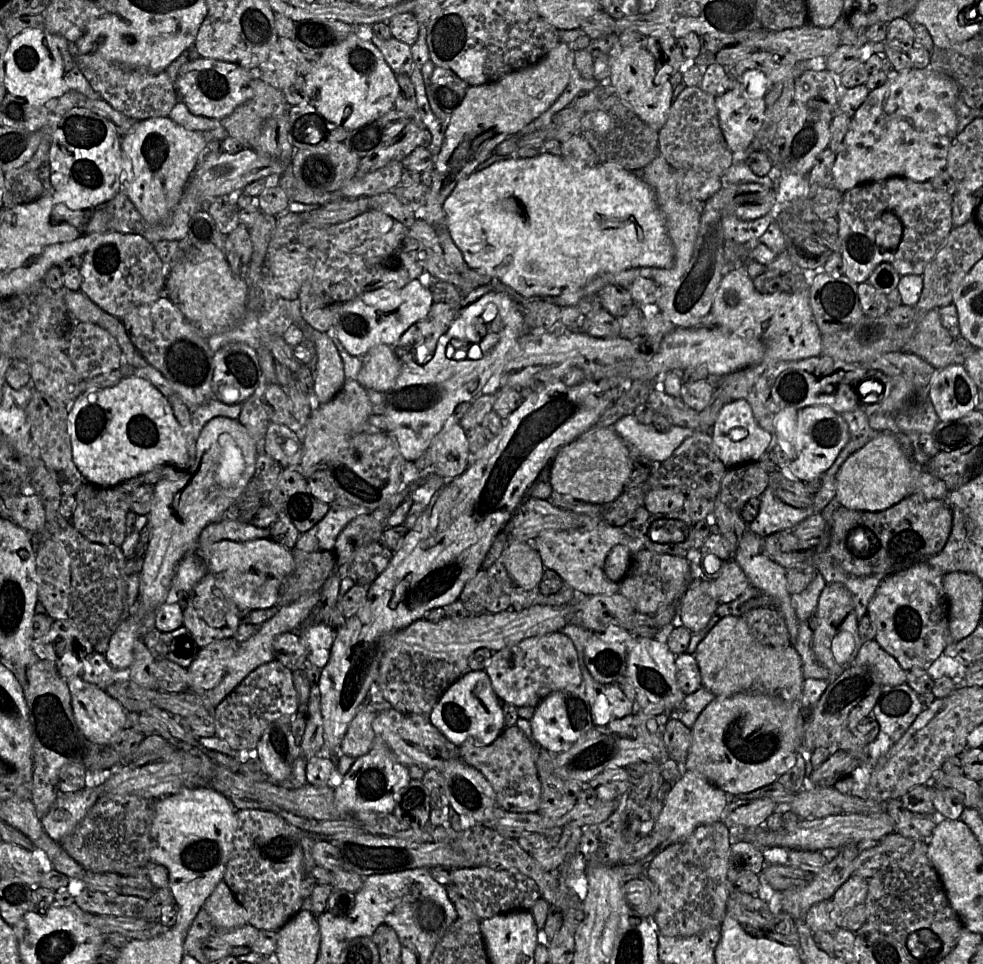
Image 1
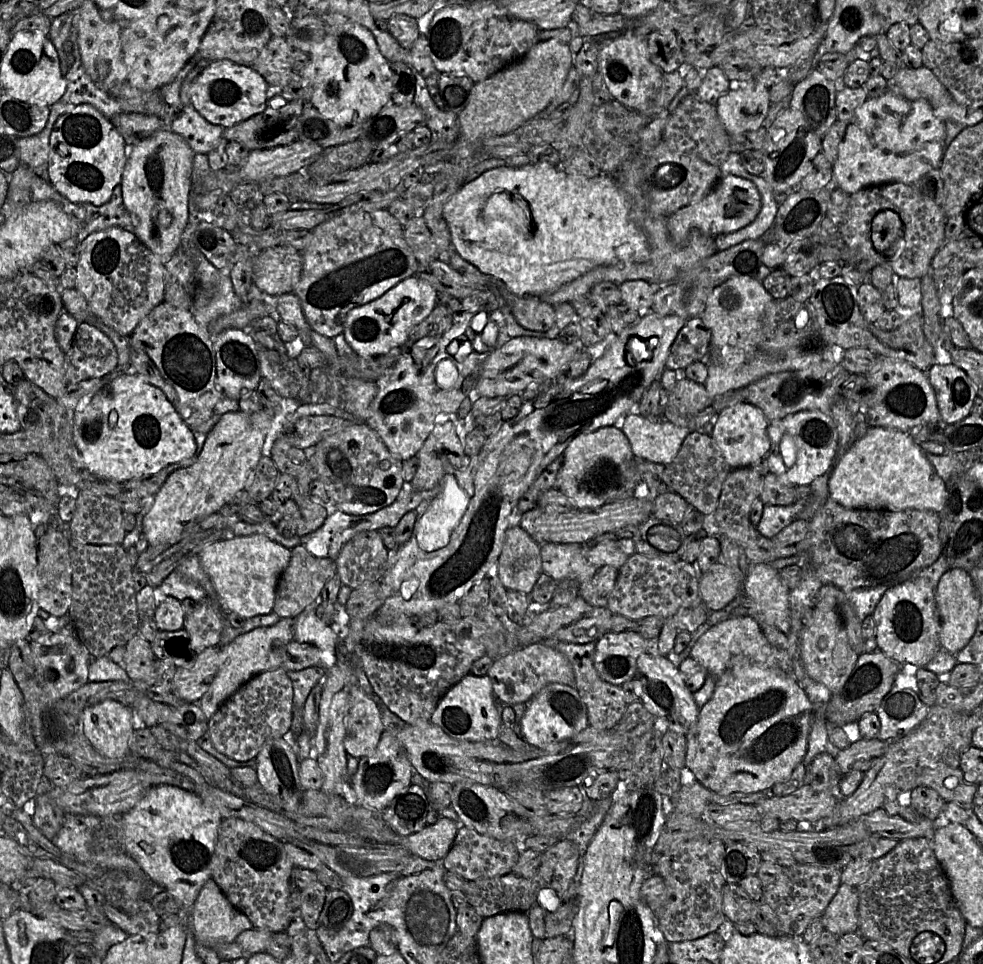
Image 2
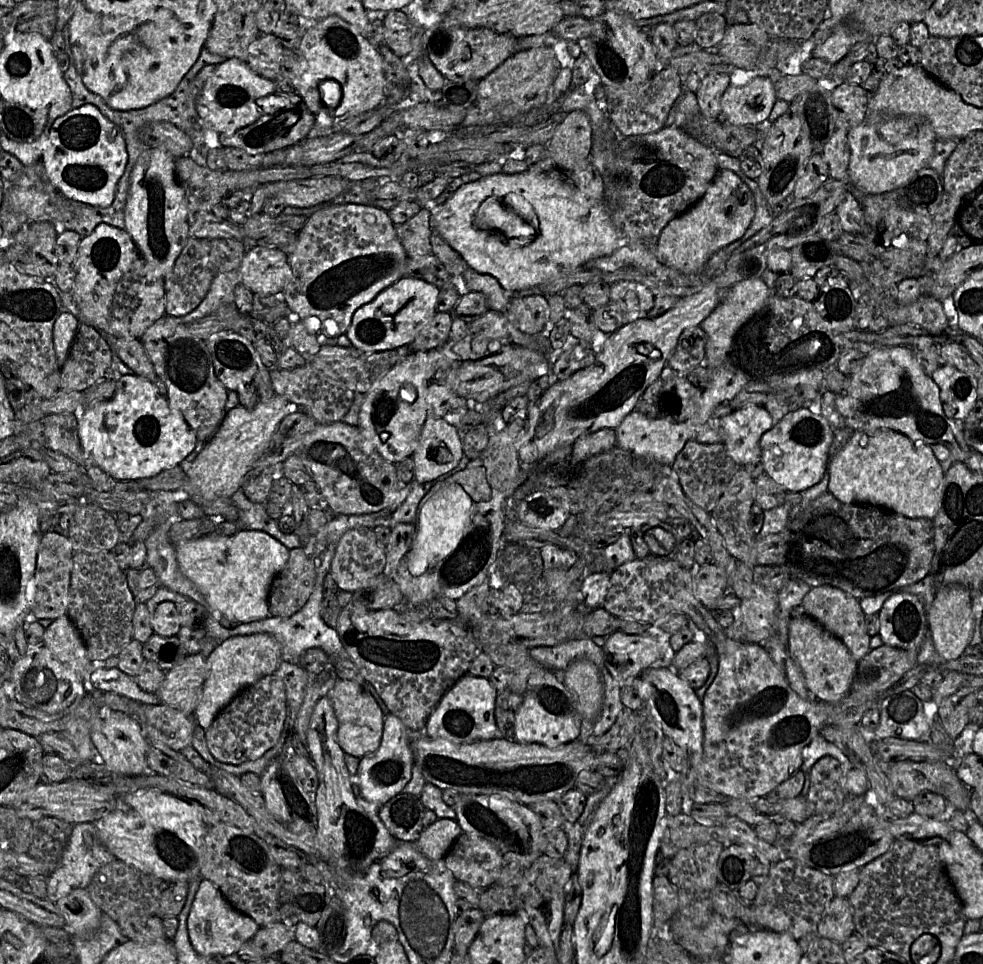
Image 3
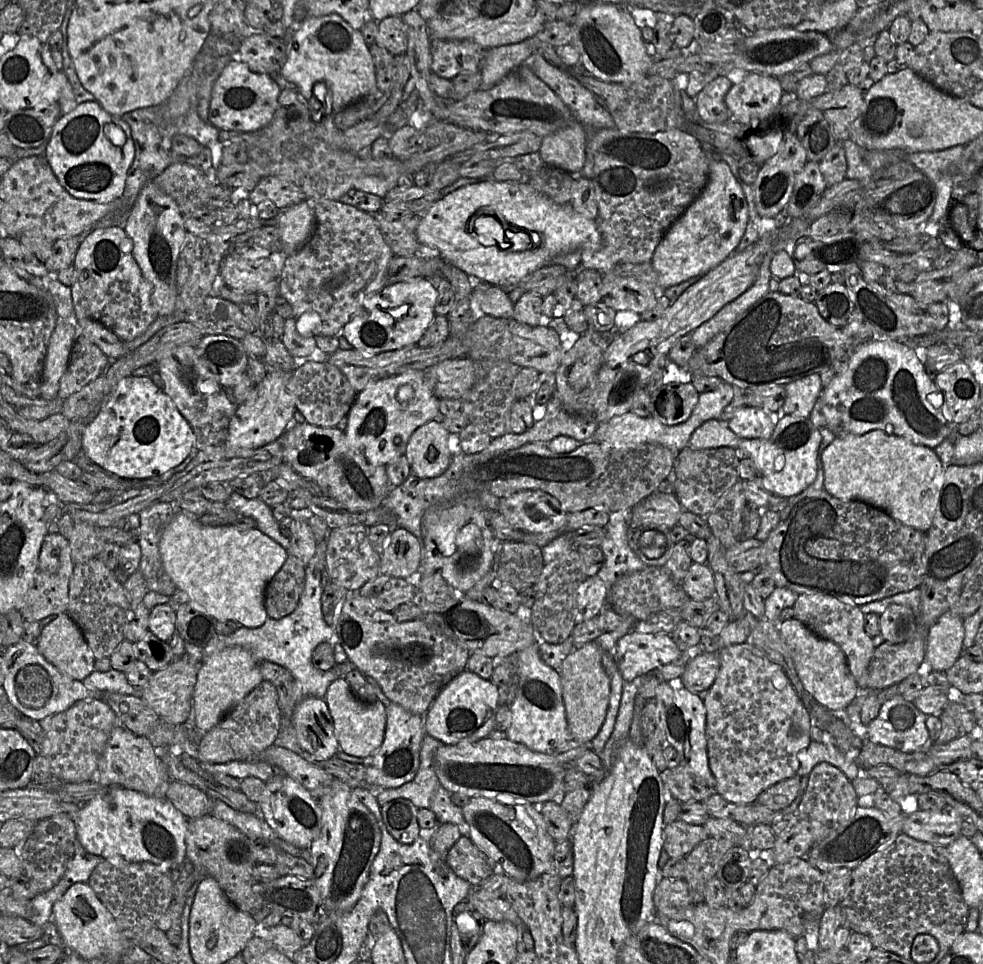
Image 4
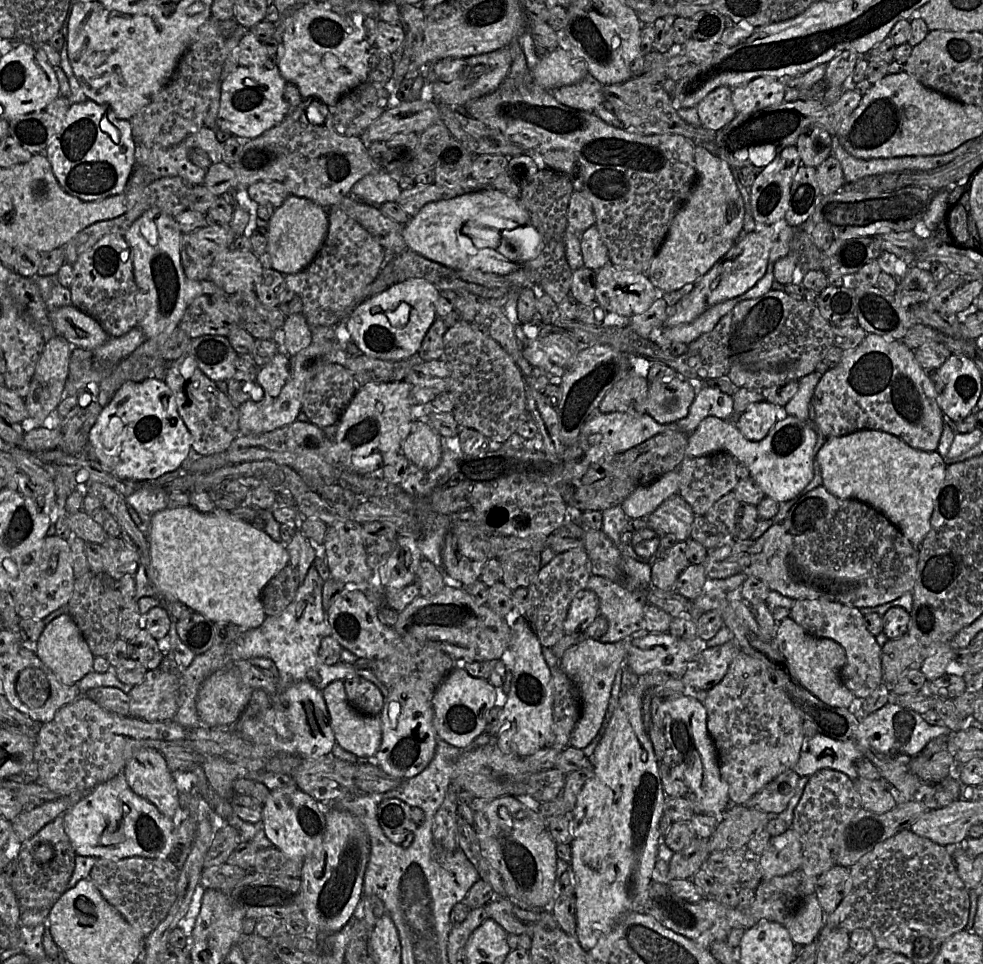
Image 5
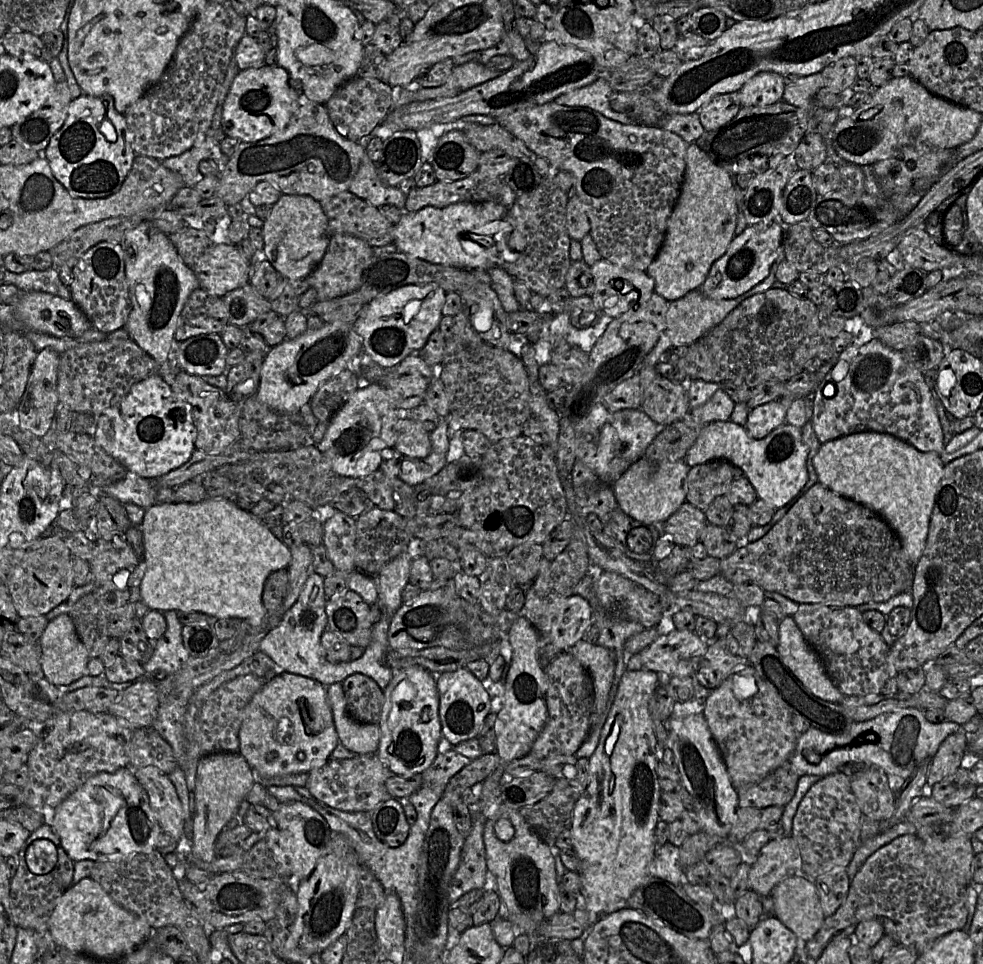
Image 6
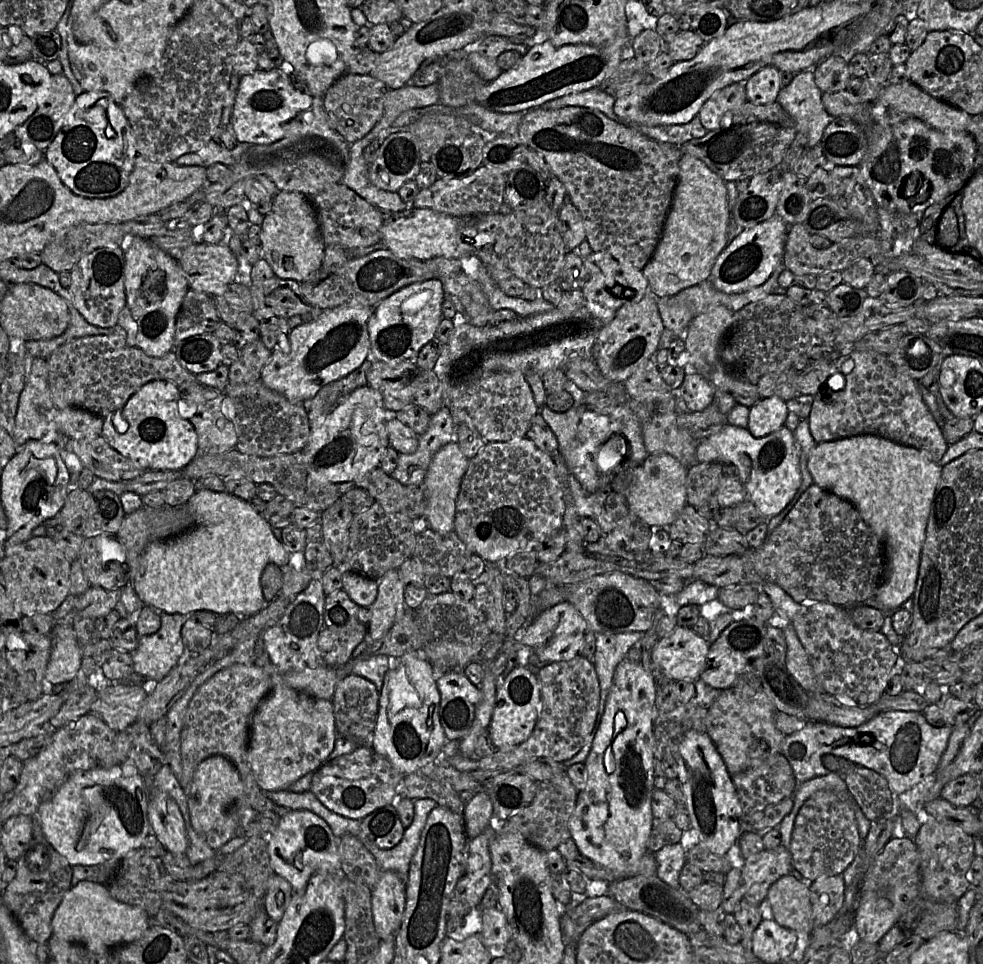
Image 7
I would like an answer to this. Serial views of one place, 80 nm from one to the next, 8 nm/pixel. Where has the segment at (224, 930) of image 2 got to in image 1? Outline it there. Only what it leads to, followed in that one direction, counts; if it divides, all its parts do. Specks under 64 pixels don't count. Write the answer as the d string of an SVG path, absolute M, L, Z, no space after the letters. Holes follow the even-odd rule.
M224 881L218 883L203 908L215 929L228 930L248 924L248 913Z

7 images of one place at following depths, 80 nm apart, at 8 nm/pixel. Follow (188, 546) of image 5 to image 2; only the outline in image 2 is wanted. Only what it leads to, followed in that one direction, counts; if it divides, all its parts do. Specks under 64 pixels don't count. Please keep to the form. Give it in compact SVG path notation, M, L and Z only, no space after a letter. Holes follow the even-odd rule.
M253 534L211 543L198 557L215 588L223 612L250 618L272 612L277 581L290 561L291 549L264 535Z

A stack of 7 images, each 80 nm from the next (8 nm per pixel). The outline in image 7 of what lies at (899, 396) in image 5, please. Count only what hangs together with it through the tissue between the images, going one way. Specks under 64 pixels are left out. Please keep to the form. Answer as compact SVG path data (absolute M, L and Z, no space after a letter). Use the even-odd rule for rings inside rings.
M859 350L841 352L837 360L832 363L829 377L823 387L814 396L808 422L816 443L861 434L875 434L923 451L936 463L940 463L949 446L941 428L921 397L917 381L896 369L888 361L887 355L882 353Z

